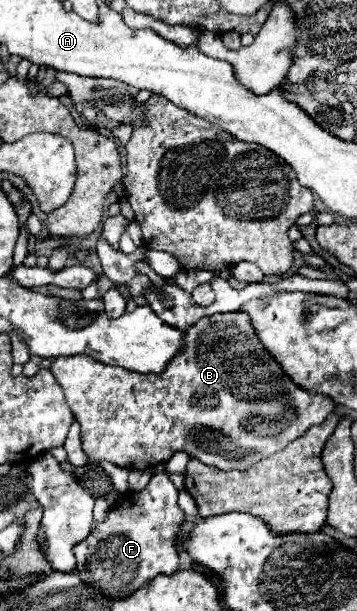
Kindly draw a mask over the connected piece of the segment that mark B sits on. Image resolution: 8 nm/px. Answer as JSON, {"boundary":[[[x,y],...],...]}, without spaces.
{"boundary":[[[242,312],[214,314],[212,318],[202,318],[202,322],[196,322],[192,326],[192,330],[186,330],[186,350],[182,354],[178,354],[178,358],[174,358],[174,362],[170,362],[170,366],[162,374],[134,374],[132,370],[122,370],[118,366],[106,366],[106,364],[94,362],[94,358],[86,358],[86,356],[56,358],[50,372],[54,374],[56,382],[62,386],[68,406],[82,426],[82,448],[88,454],[90,462],[94,464],[94,462],[100,462],[100,460],[108,460],[108,462],[112,462],[116,466],[122,466],[122,468],[128,468],[128,470],[148,470],[156,464],[164,464],[178,450],[190,454],[192,458],[208,462],[210,466],[216,466],[220,470],[246,470],[246,468],[254,466],[258,460],[262,460],[266,456],[272,456],[272,454],[280,452],[282,448],[286,448],[292,440],[302,436],[310,426],[322,424],[326,420],[326,416],[334,410],[334,402],[332,402],[330,396],[310,394],[310,392],[298,388],[282,372],[278,362],[274,362],[274,358],[270,358],[270,354],[266,354],[266,348],[262,346],[262,342],[258,342],[258,336],[254,334],[254,330],[250,326],[250,320]]]}

